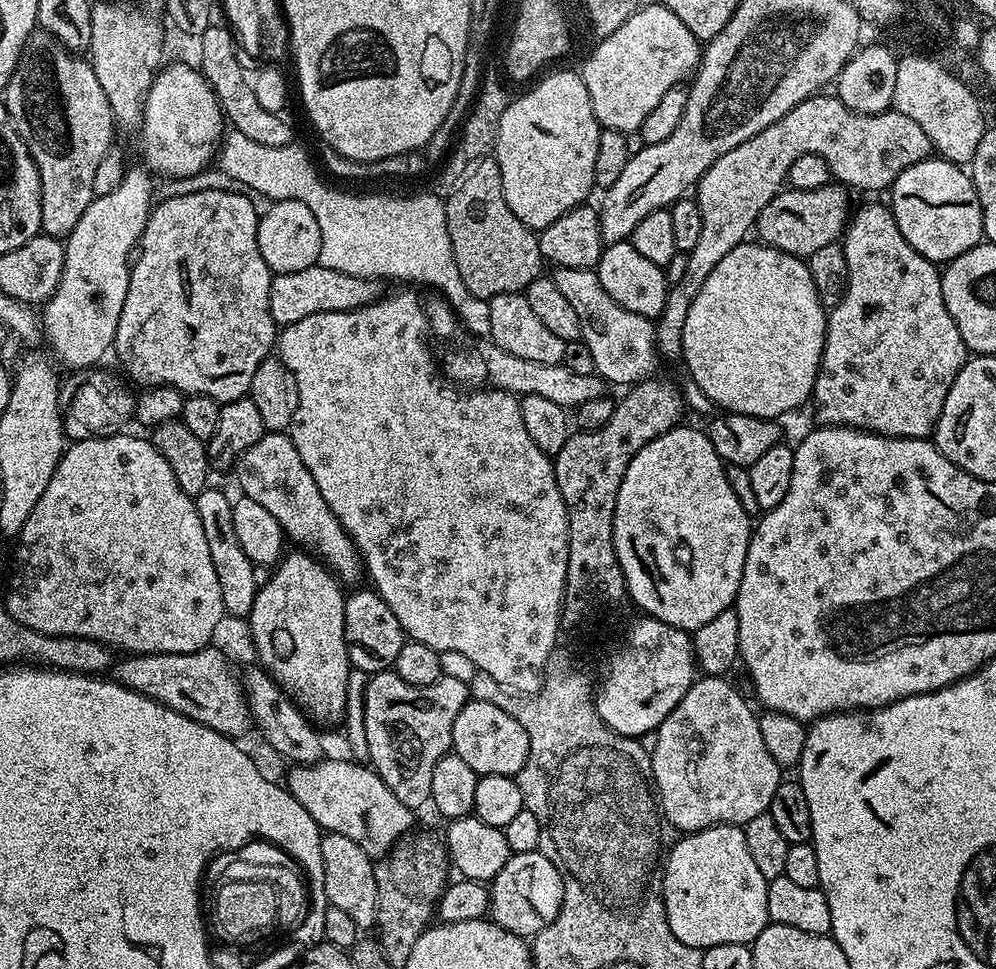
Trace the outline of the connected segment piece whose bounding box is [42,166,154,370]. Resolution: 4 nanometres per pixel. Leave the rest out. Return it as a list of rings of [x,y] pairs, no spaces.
[[[129,167],[116,189],[101,196],[93,195],[90,206],[86,206],[86,214],[78,218],[78,226],[74,226],[66,238],[62,278],[54,294],[43,305],[44,312],[42,308],[42,336],[48,339],[53,354],[68,368],[91,369],[96,366],[91,364],[98,363],[107,352],[109,355],[115,345],[122,302],[126,302],[130,261],[154,207],[153,187],[153,177],[143,167]]]

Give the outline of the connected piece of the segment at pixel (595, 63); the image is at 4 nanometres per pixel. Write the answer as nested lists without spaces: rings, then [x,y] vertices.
[[[658,2],[638,10],[614,34],[601,39],[597,44],[597,48],[585,58],[584,69],[579,69],[578,74],[584,80],[586,94],[590,94],[590,106],[601,129],[613,128],[623,133],[640,131],[646,114],[650,114],[650,110],[654,110],[654,106],[662,102],[662,94],[683,85],[683,80],[687,81],[700,67],[702,55],[701,41],[686,28],[686,22],[682,22],[682,18],[674,14],[674,10]]]

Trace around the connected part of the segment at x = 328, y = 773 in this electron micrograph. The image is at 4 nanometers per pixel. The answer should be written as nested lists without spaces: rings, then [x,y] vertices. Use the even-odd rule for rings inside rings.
[[[352,758],[328,759],[289,767],[286,779],[289,794],[302,802],[302,810],[306,810],[306,814],[310,814],[324,832],[342,834],[358,842],[358,846],[373,858],[388,855],[398,841],[413,831],[413,809],[398,802],[398,798],[394,798],[394,790],[390,790],[390,786],[386,786],[386,782],[382,782],[380,775],[367,763]]]

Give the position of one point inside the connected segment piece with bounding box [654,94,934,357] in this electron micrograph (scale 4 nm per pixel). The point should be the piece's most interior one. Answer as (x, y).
(865, 151)

